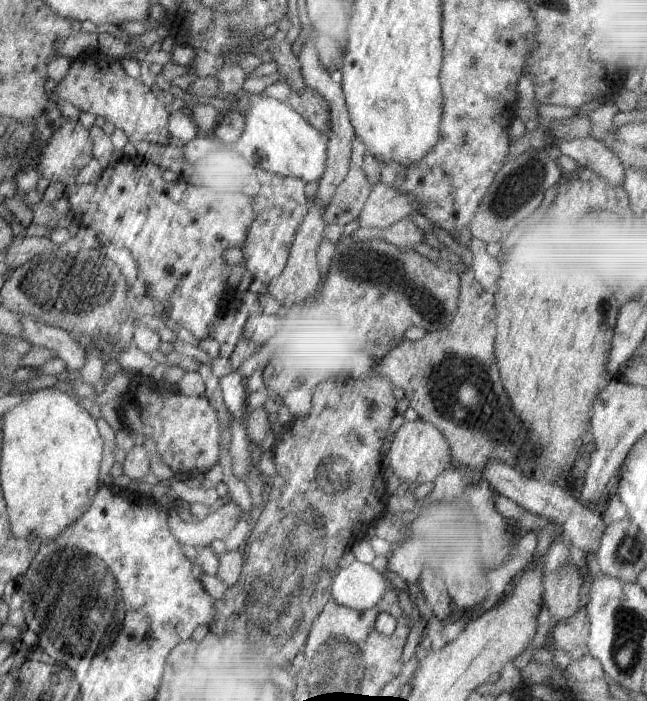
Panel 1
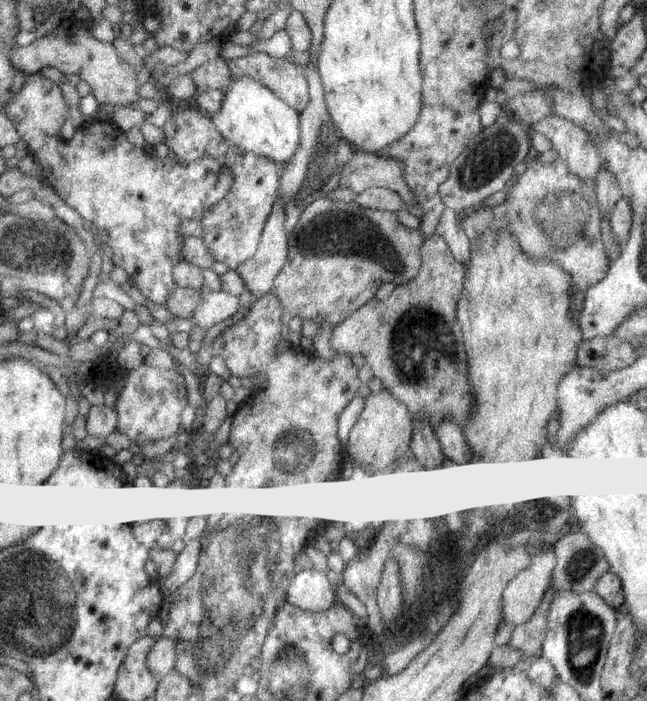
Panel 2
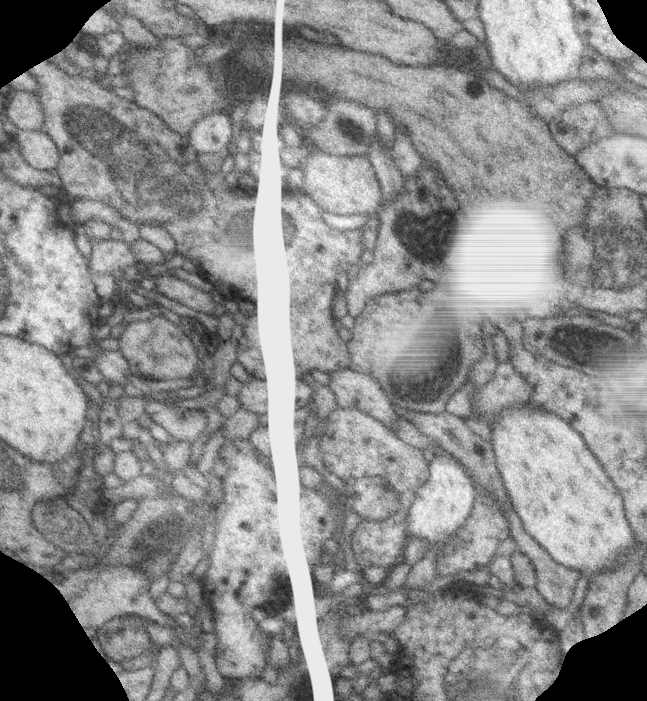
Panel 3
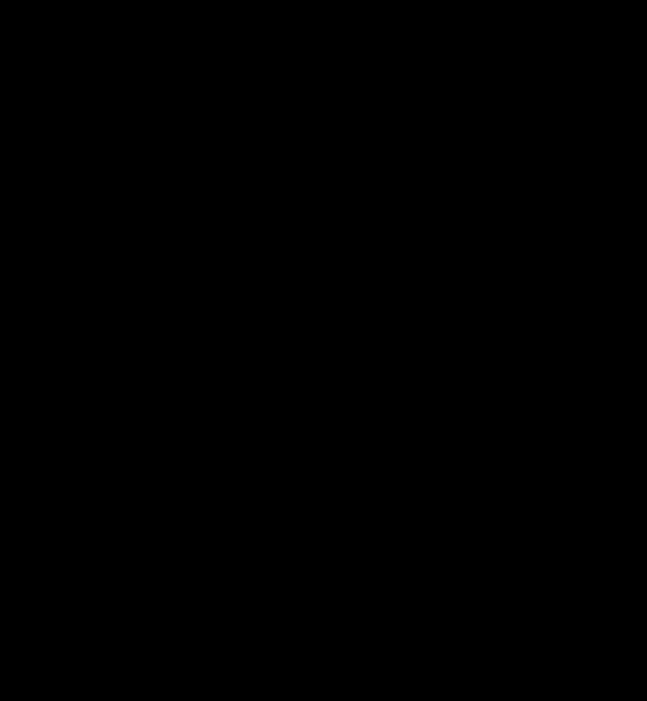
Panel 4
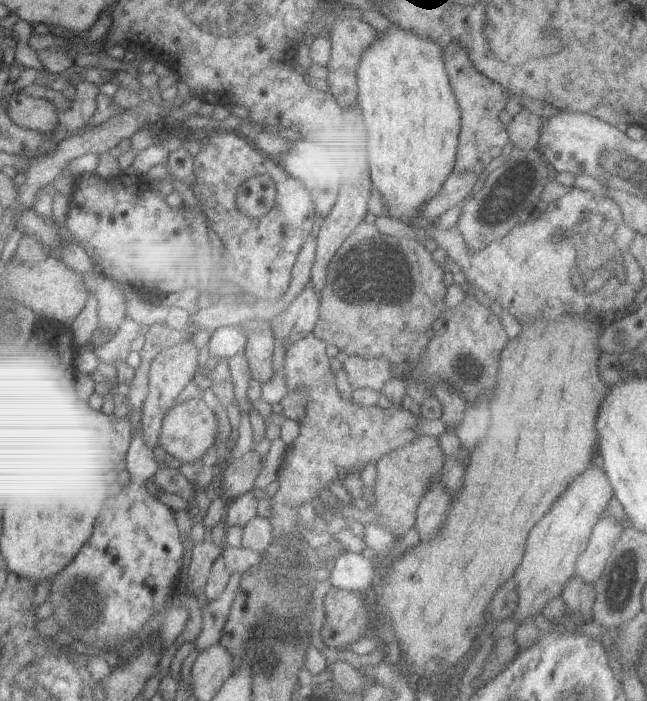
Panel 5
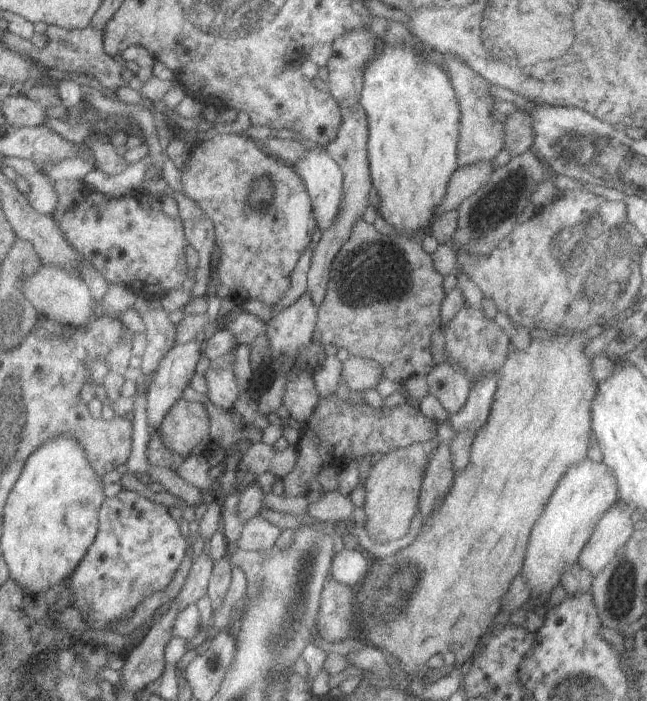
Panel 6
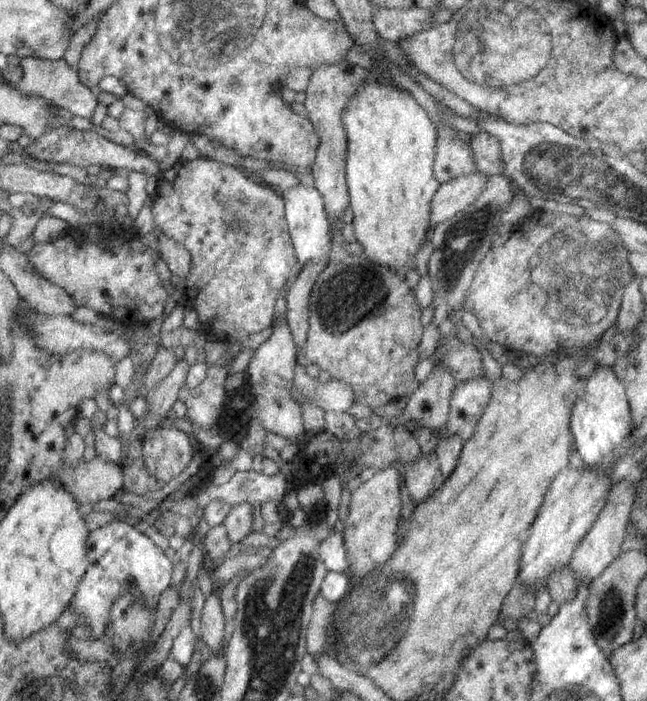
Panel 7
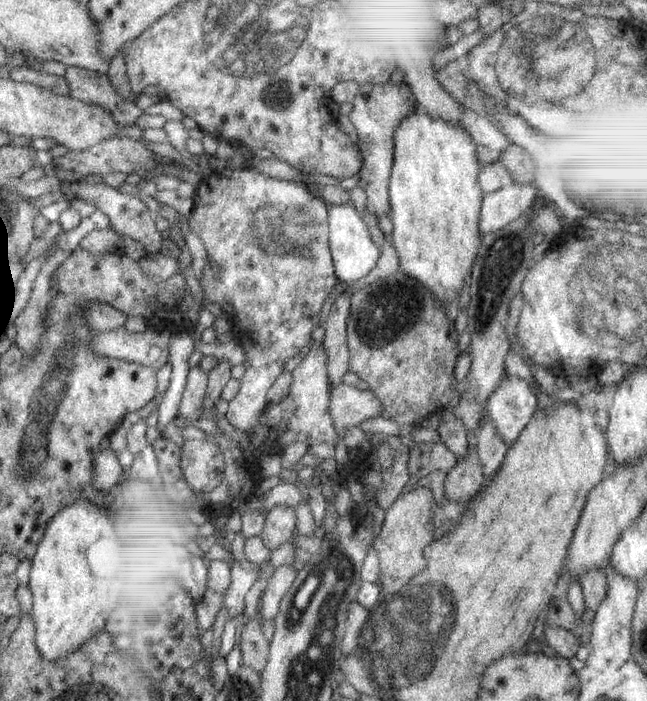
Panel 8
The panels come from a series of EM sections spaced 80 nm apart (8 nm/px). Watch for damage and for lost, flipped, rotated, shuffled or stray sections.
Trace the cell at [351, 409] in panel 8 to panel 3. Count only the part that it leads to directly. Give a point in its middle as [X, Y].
[422, 233]

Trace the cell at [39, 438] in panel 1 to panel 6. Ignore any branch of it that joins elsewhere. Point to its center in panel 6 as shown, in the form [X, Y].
[53, 516]

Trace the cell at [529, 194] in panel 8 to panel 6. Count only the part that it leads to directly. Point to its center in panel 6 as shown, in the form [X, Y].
[466, 181]

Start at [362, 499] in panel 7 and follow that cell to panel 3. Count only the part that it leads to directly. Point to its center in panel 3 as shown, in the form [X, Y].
[343, 184]

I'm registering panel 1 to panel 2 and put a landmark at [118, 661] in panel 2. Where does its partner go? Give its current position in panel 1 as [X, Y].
[166, 662]

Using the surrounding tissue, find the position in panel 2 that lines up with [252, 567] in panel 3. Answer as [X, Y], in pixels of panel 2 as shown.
[95, 172]

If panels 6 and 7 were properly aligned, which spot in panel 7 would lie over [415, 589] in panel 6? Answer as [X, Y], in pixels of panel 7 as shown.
[403, 612]

